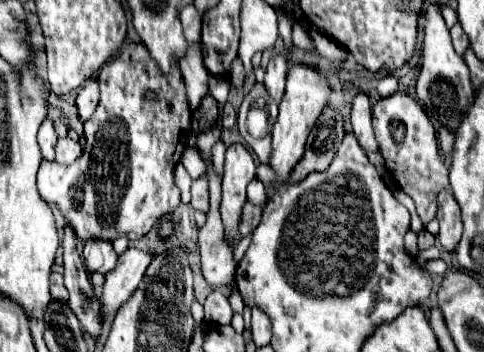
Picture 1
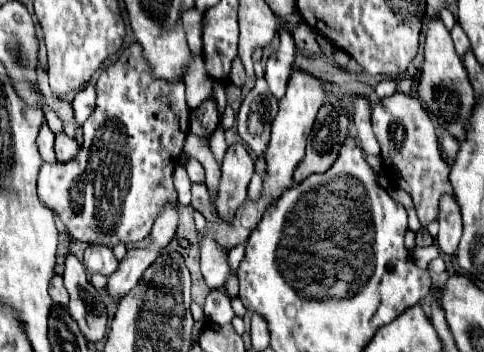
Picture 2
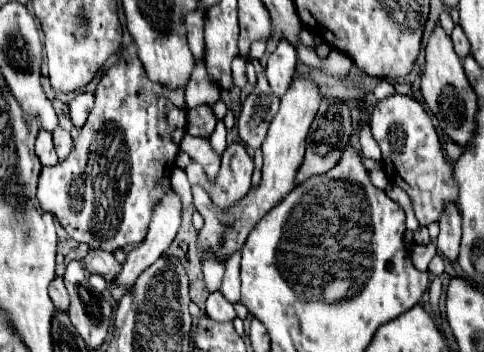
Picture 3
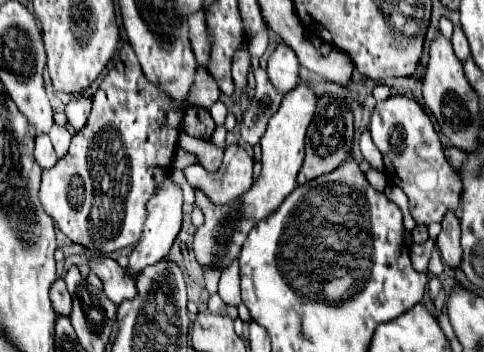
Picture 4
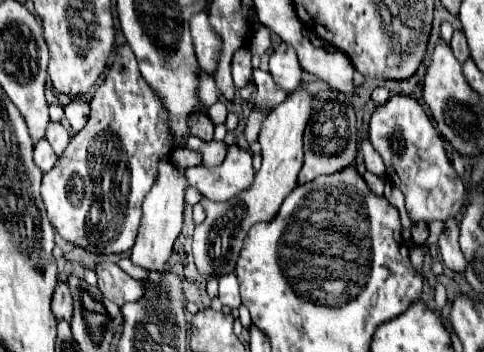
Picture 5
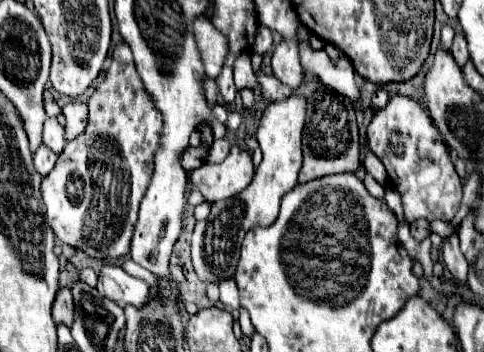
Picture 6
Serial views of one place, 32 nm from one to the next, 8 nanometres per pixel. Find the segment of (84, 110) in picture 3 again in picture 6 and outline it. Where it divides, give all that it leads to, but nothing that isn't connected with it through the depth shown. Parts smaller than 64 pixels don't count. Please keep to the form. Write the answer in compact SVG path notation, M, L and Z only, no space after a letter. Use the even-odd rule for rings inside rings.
M70 102L62 108L62 114L66 118L64 130L66 130L66 142L74 140L76 136L80 136L86 128L86 118L88 118L88 106L80 104L80 102Z

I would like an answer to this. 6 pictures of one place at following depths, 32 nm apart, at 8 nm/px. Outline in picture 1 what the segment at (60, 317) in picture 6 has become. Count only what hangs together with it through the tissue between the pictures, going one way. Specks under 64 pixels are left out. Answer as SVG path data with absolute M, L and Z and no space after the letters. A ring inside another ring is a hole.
M52 274L52 280L50 280L50 294L54 300L60 300L60 302L66 302L68 300L68 290L64 288L64 280L62 280L62 274Z

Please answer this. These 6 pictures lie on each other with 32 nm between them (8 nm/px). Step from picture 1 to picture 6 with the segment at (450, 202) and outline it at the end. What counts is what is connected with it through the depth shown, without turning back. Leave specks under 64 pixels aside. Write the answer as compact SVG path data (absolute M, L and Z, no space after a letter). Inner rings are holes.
M452 234L448 240L444 240L444 246L442 246L442 262L446 264L446 268L452 274L452 280L458 286L466 286L468 284L468 262L466 262L464 254L460 252L458 236L456 234Z

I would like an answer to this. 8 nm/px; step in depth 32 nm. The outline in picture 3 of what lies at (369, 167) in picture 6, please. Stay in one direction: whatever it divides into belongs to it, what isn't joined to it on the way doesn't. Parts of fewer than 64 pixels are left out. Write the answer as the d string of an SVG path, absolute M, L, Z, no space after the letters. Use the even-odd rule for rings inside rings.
M362 124L362 128L360 128L360 146L362 146L362 156L364 158L372 158L378 164L382 162L380 148L378 148L376 140L372 140L372 132L370 132L370 128L366 124Z

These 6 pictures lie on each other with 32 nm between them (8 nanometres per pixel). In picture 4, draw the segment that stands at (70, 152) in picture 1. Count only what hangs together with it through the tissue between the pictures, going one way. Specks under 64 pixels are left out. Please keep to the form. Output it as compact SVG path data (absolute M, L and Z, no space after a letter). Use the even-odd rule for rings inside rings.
M54 124L54 126L50 128L48 136L50 136L50 140L52 140L52 146L54 146L58 158L62 158L62 156L68 152L68 146L70 146L70 138L72 138L70 132L68 132L64 126Z

